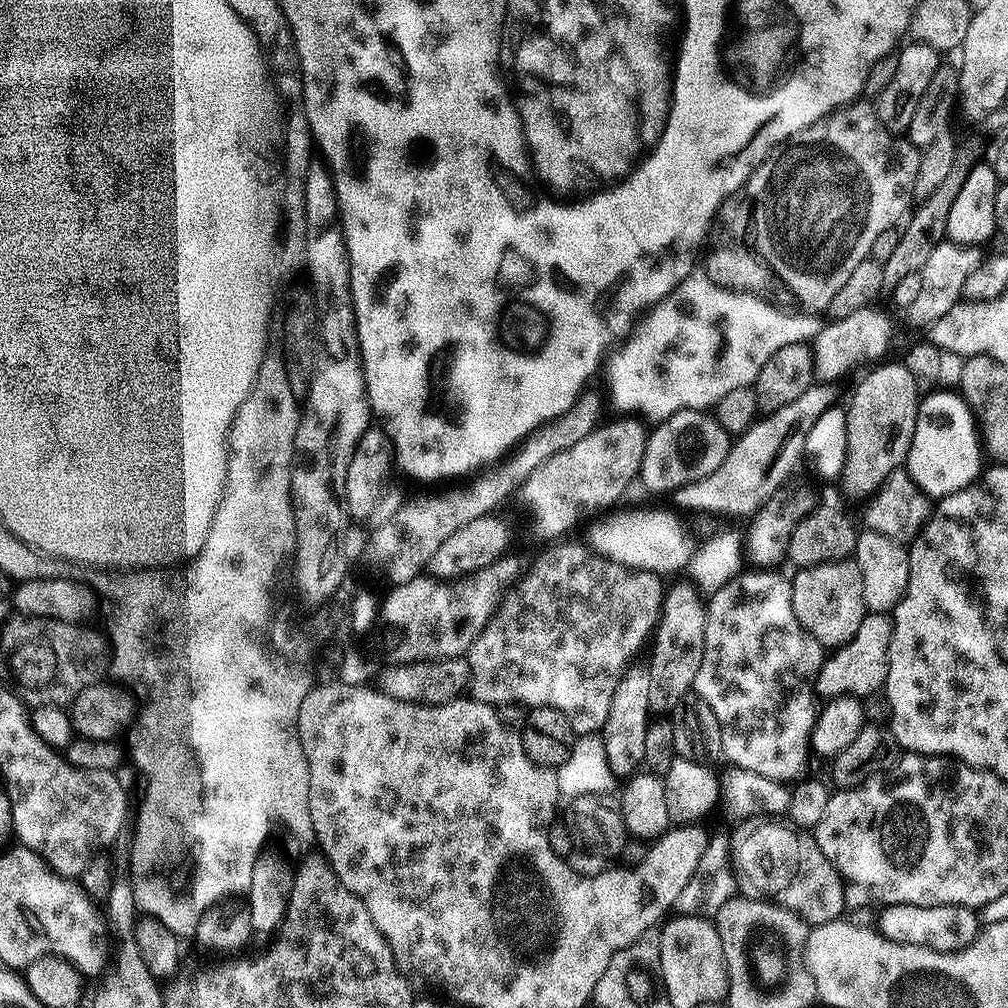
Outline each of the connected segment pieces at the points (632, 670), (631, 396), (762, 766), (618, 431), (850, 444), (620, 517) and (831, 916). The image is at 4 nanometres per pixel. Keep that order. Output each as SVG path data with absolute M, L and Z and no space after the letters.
M633 663L624 669L618 686L614 686L614 698L610 701L610 714L602 729L604 749L608 765L617 777L627 778L644 763L646 754L646 730L650 723L650 670L643 664Z
M707 274L687 276L672 293L652 305L635 321L623 343L607 357L608 392L612 395L613 406L620 411L617 413L636 414L640 408L639 415L645 421L659 422L687 408L711 409L725 394L730 394L730 390L755 385L758 370L766 366L770 354L778 354L782 346L816 339L822 327L819 315L803 310L783 312L767 304L762 297L744 290L724 288Z
M776 570L741 571L722 590L707 597L702 666L698 666L698 678L694 678L692 686L695 695L703 698L706 706L714 710L714 718L718 718L723 759L731 767L762 774L766 779L795 782L807 773L804 771L808 768L812 731L818 715L814 689L826 652L798 622L792 605L792 581L778 573Z
M616 418L620 420L612 420L609 424L601 423L597 427L595 432L586 434L586 438L582 438L582 442L577 442L575 446L569 446L567 450L562 450L562 454L554 454L554 458L546 458L546 462L542 462L542 466L538 466L538 470L534 470L534 474L530 474L530 478L526 478L526 498L523 503L528 506L532 506L532 520L530 520L530 530L538 530L540 534L544 534L544 542L556 542L561 539L560 536L563 532L568 532L576 524L576 519L583 514L584 508L600 508L596 510L609 509L616 499L631 486L632 480L634 481L639 477L640 467L642 466L642 454L644 453L644 447L648 441L648 432L646 431L645 425L636 418Z
M902 362L896 364L881 363L852 392L852 401L846 404L846 462L840 471L838 485L852 500L867 501L876 495L884 485L884 479L890 473L897 471L907 461L910 442L914 438L914 422L920 409L922 399L914 382L914 374Z
M624 508L621 512L608 510L588 528L587 547L597 556L618 562L627 568L637 568L643 572L683 573L692 557L694 543L688 538L675 511L667 512L664 508Z
M741 819L737 823L740 825L730 832L730 857L737 889L752 900L781 904L812 926L841 919L846 910L846 884L826 854L818 850L815 835L808 830L797 830L788 822L775 824L763 820Z

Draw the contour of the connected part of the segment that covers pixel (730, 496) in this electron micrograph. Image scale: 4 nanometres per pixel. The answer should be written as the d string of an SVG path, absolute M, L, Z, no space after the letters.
M813 382L806 390L802 390L801 396L794 398L794 402L782 406L782 410L761 415L756 423L731 441L722 466L718 466L714 474L676 491L675 507L751 517L776 491L789 483L788 475L804 456L806 434L810 434L810 426L814 426L814 422L818 422L826 410L837 407L836 388L837 385L832 382Z

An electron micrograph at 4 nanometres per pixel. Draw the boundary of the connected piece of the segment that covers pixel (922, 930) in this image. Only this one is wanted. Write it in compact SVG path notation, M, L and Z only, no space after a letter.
M885 904L879 909L875 927L888 940L910 946L922 946L939 952L957 952L976 940L982 924L977 913L970 908L953 904L934 906L910 906L909 904Z

